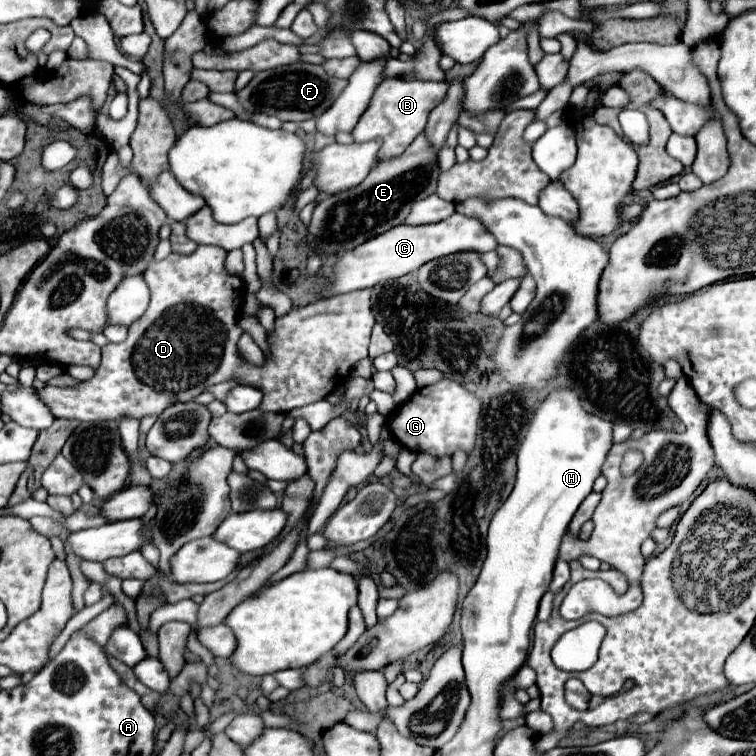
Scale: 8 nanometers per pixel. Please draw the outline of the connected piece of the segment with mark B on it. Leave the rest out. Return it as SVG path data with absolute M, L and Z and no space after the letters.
M386 79L378 85L366 113L362 113L358 125L352 131L356 143L366 143L372 139L382 139L382 147L378 151L378 161L388 157L398 157L406 151L406 147L424 131L428 113L444 99L448 83L434 83L434 81L400 81L400 79Z

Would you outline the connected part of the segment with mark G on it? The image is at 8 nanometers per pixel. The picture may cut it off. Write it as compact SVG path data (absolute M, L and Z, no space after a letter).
M442 379L434 385L418 389L404 405L392 415L392 435L412 451L424 451L436 457L452 455L456 449L472 451L476 441L476 427L480 417L480 401L474 393L466 391L458 381Z

